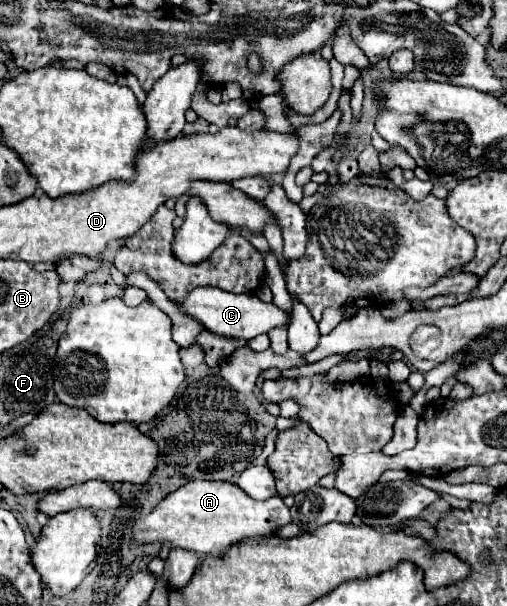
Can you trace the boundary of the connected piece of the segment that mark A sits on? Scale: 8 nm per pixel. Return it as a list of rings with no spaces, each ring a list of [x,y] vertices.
[[[225,480],[189,482],[169,494],[147,516],[135,520],[133,536],[139,542],[167,542],[201,554],[219,554],[247,536],[273,536],[281,526],[291,522],[289,508],[281,496],[271,500],[253,500],[237,484]]]

